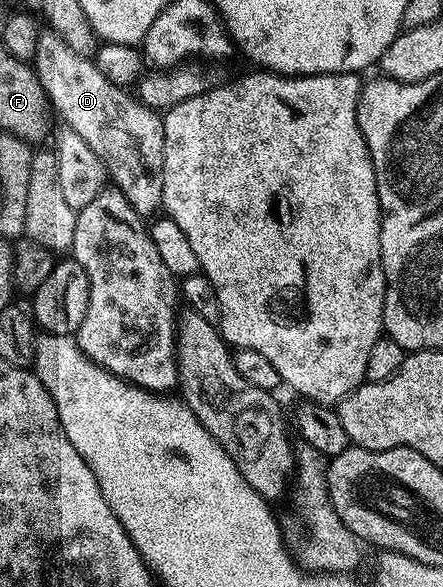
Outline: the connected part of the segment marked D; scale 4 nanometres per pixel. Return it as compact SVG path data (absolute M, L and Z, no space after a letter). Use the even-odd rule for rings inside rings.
M51 30L40 33L34 71L48 95L53 113L68 123L72 131L69 133L98 154L111 183L119 188L138 215L155 217L164 203L164 121L161 113L147 108L133 93L132 97L128 88L110 82L110 78L96 68L95 59L70 50L64 39Z

